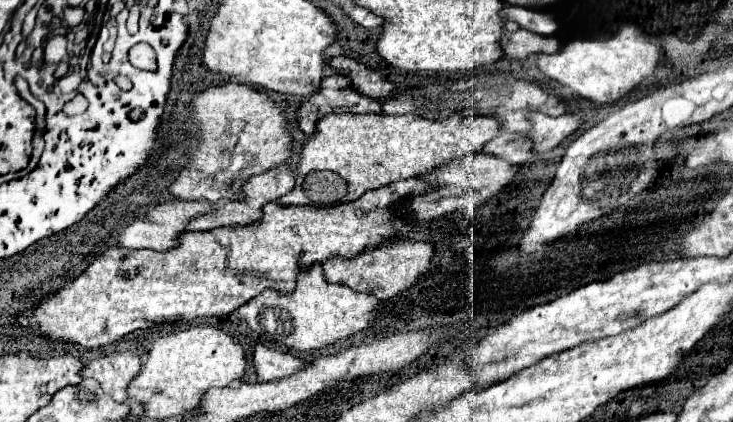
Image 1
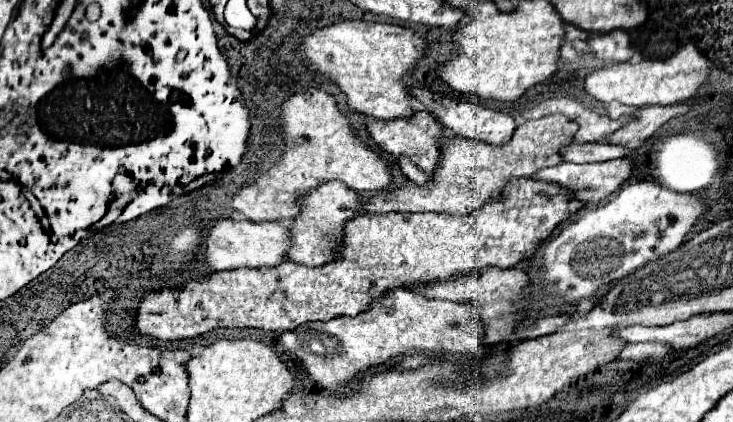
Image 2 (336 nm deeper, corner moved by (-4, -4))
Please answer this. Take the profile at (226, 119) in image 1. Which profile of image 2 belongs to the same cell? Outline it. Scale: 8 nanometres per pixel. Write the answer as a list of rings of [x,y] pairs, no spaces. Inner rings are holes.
[[[319,88],[299,92],[283,104],[281,122],[285,128],[285,154],[279,164],[265,172],[257,184],[245,186],[231,200],[231,206],[253,222],[279,222],[299,216],[297,200],[329,180],[339,180],[357,192],[379,192],[391,182],[387,160],[357,140],[351,120],[339,110],[335,98]]]

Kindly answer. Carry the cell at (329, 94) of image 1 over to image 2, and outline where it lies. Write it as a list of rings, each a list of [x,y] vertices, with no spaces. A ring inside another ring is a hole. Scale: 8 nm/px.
[[[417,112],[407,120],[367,120],[371,138],[399,162],[399,168],[413,184],[427,184],[441,160],[441,140],[443,128],[429,112]]]

